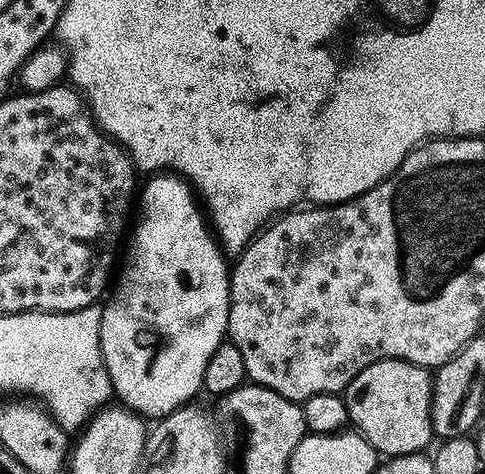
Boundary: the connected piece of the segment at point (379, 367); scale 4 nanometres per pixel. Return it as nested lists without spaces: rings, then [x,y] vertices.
[[[382,359],[357,373],[342,392],[347,406],[350,426],[373,445],[373,449],[383,457],[396,455],[418,455],[428,450],[433,432],[431,430],[431,381],[433,375],[426,367],[418,367],[400,359]]]

